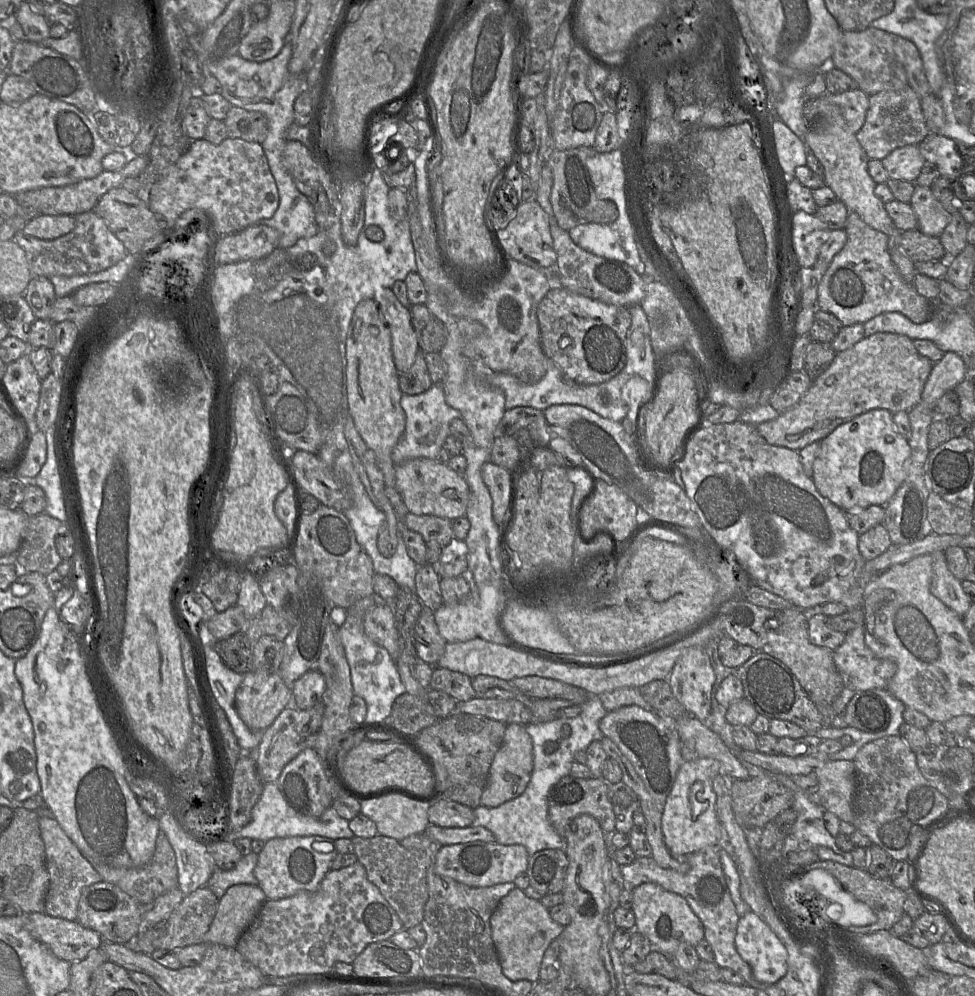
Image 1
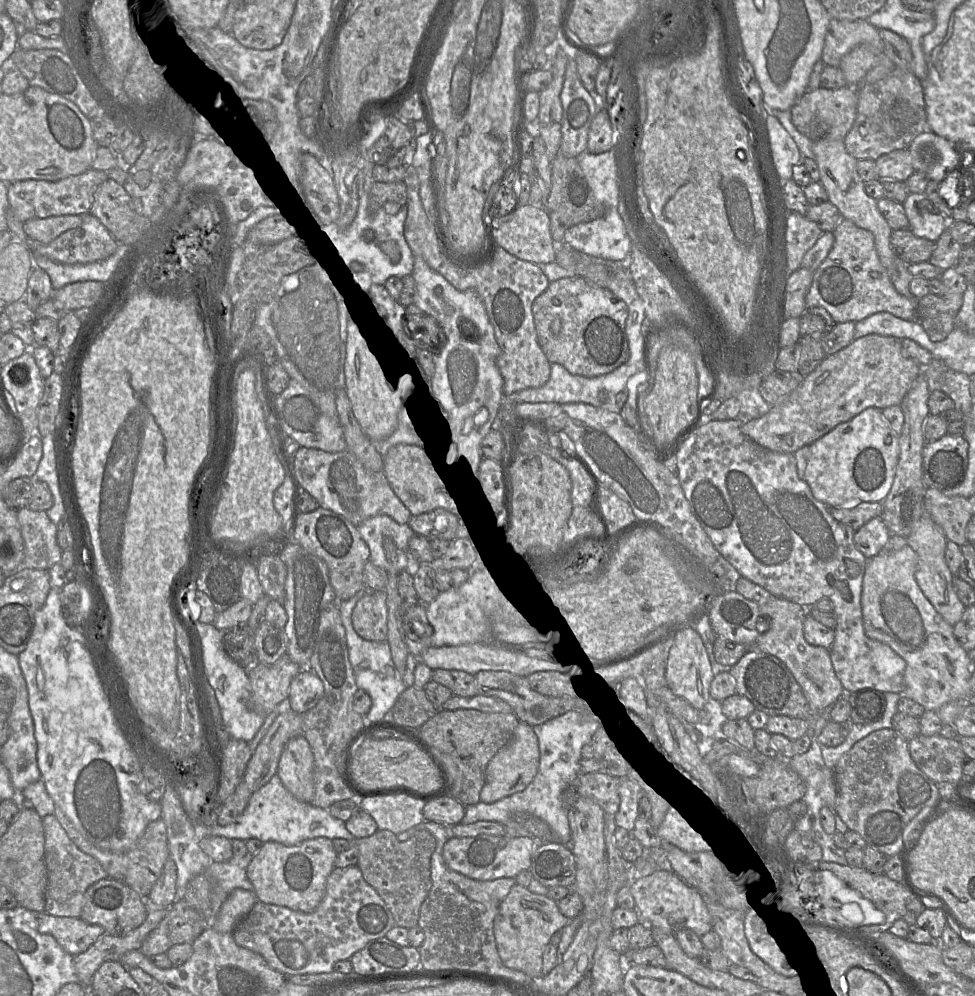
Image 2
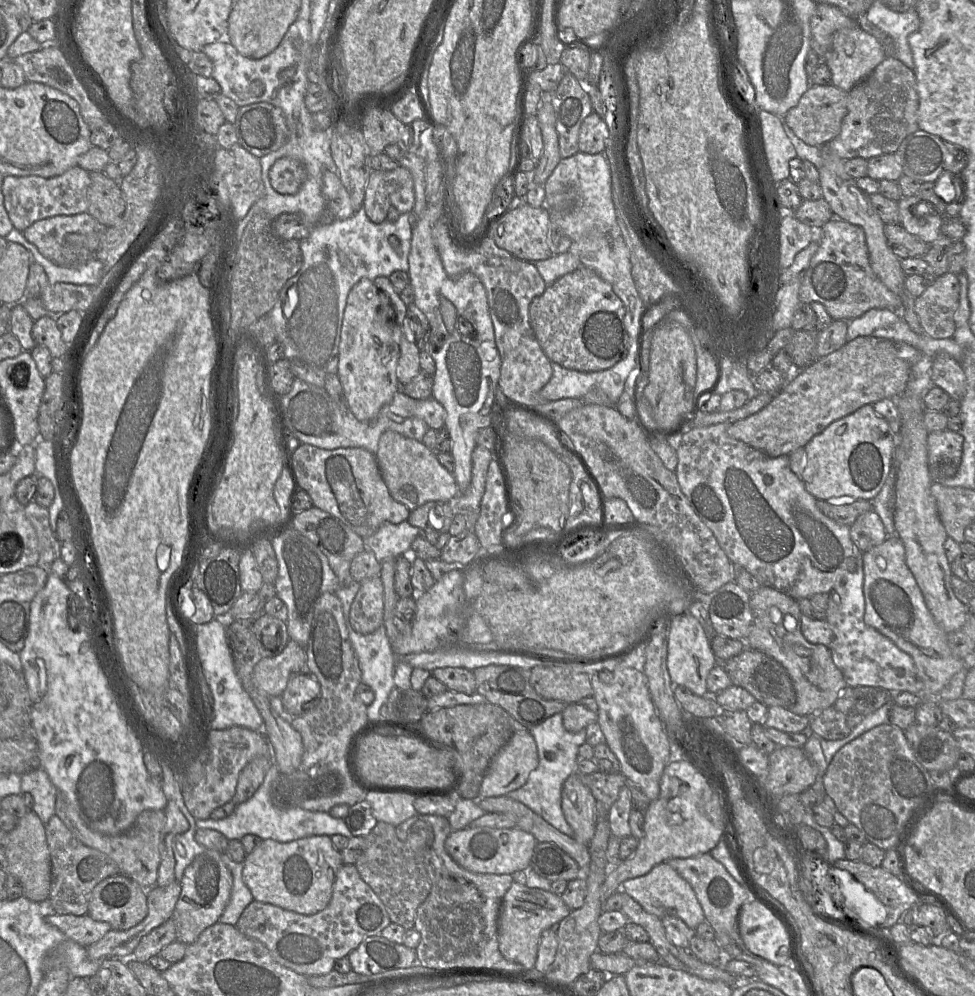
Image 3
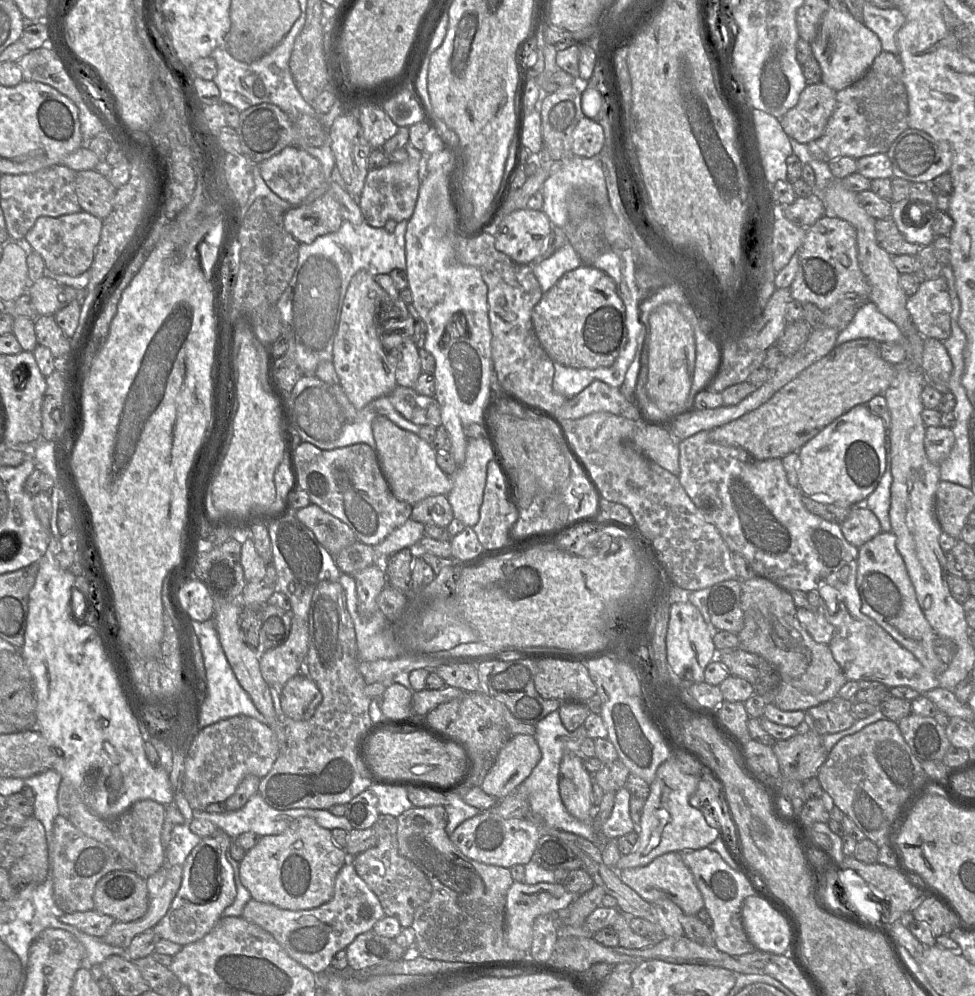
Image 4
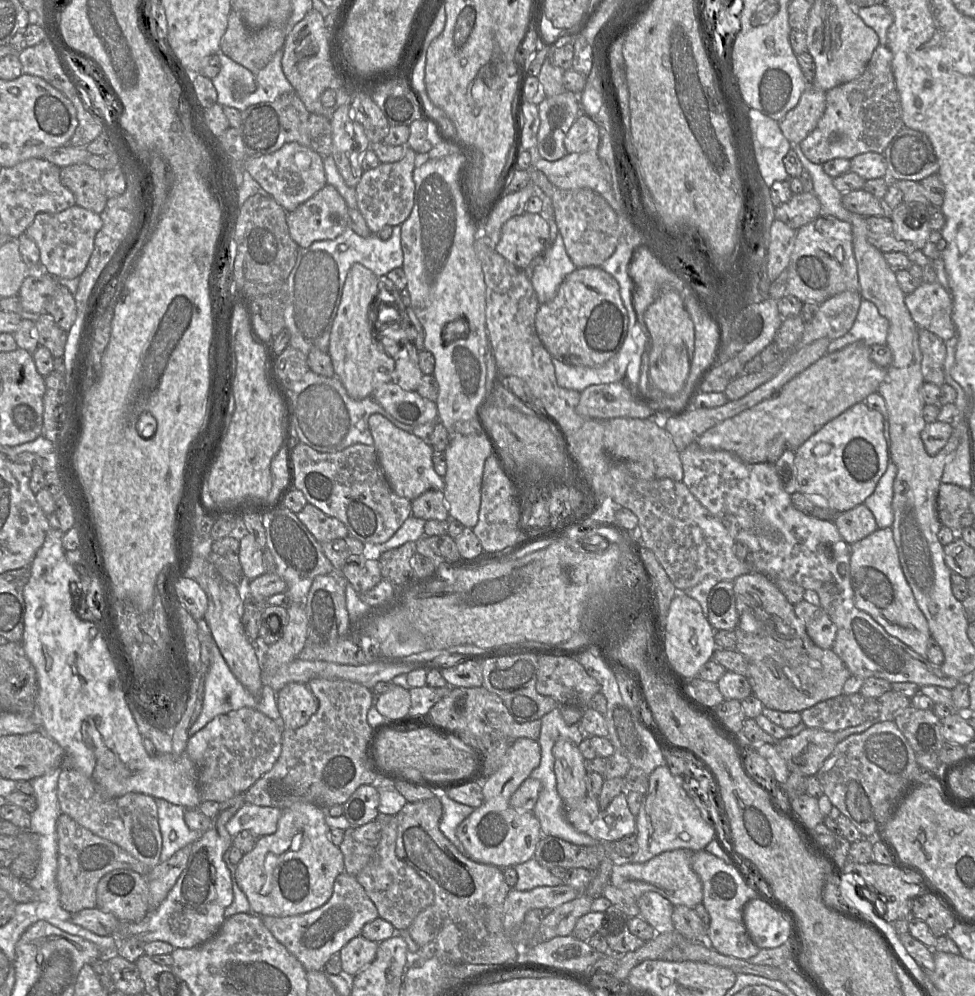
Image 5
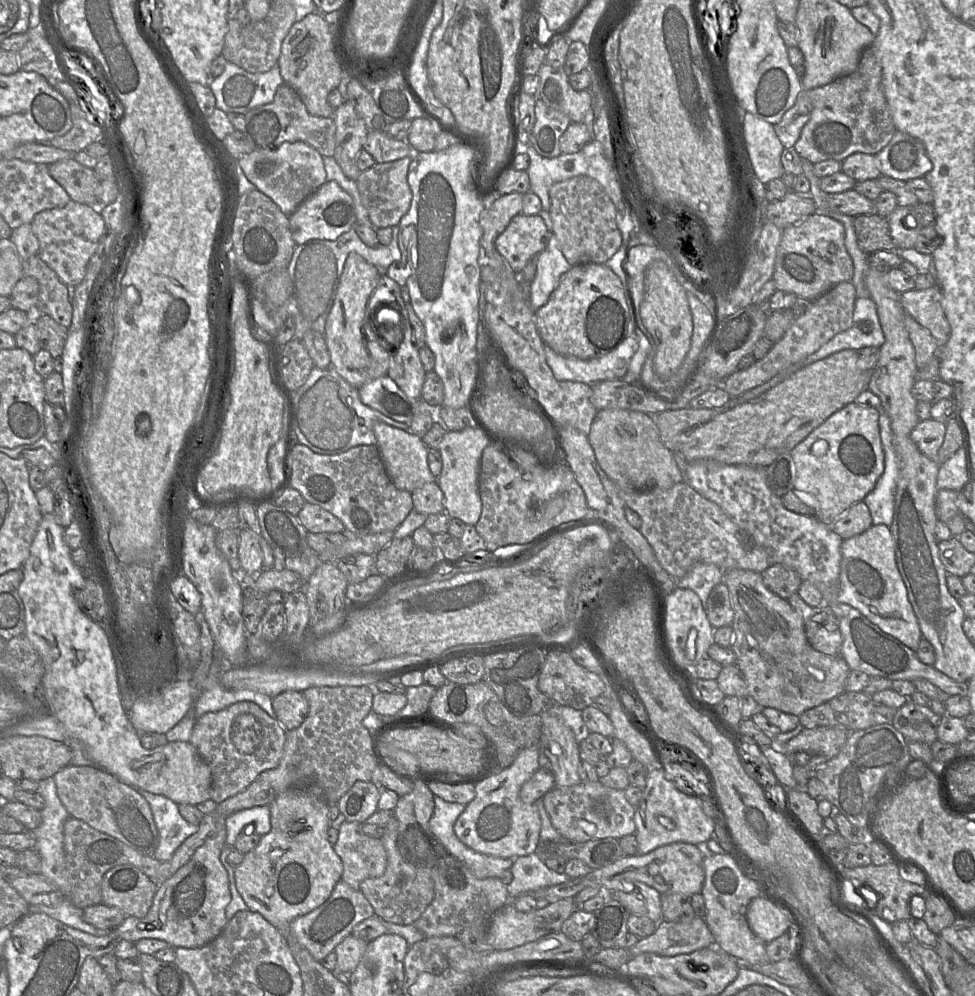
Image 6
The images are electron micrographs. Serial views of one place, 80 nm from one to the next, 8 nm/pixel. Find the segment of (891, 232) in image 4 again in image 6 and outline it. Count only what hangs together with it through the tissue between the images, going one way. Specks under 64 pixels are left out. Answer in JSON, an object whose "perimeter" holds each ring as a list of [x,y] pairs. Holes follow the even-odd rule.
{"perimeter":[[[877,214],[859,215],[854,217],[853,225],[858,245],[865,253],[897,250],[890,235],[887,218]]]}

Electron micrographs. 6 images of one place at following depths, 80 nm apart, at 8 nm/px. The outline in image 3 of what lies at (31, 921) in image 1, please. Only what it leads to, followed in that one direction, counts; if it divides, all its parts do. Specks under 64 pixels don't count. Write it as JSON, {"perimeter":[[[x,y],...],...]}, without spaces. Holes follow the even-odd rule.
{"perimeter":[[[54,914],[46,916],[45,921],[85,948],[99,941],[111,930],[107,922],[93,920],[88,914],[82,916]]]}

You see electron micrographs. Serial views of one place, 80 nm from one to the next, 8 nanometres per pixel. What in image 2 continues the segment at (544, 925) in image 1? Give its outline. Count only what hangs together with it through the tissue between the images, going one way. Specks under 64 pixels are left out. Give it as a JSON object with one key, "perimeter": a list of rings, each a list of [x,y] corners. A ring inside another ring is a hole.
{"perimeter":[[[515,884],[500,903],[494,919],[494,935],[503,964],[530,978],[541,976],[543,952],[551,937],[560,932],[568,922],[569,919],[560,912],[556,901]]]}

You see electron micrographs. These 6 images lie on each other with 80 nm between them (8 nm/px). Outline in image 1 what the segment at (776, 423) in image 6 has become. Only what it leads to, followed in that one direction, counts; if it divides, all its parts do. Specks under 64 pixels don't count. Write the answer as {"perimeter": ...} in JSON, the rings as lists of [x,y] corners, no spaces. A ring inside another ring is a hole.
{"perimeter":[[[882,332],[864,337],[853,347],[836,353],[828,369],[812,382],[795,405],[780,413],[776,419],[758,424],[756,429],[769,444],[800,451],[815,441],[821,441],[839,425],[870,410],[883,409],[891,414],[908,412],[921,402],[925,383],[934,364],[918,353],[913,340],[907,336]]]}

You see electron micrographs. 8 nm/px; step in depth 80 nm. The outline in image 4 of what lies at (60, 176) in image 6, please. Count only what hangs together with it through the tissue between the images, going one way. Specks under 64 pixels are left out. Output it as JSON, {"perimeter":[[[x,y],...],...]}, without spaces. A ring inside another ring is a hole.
{"perimeter":[[[96,170],[78,171],[75,192],[83,211],[104,220],[112,211],[117,189]]]}

